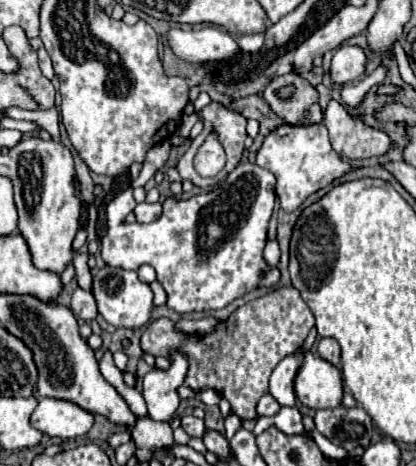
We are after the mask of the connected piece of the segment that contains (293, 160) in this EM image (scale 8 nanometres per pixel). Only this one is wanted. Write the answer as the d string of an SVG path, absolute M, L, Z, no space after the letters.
M323 122L309 124L309 126L291 126L283 124L269 132L269 136L263 140L263 146L259 148L255 156L255 164L259 168L267 168L275 174L277 184L275 192L279 198L279 204L283 210L295 210L309 194L317 192L319 188L331 184L339 176L343 176L351 166L345 162L329 144L329 134Z

